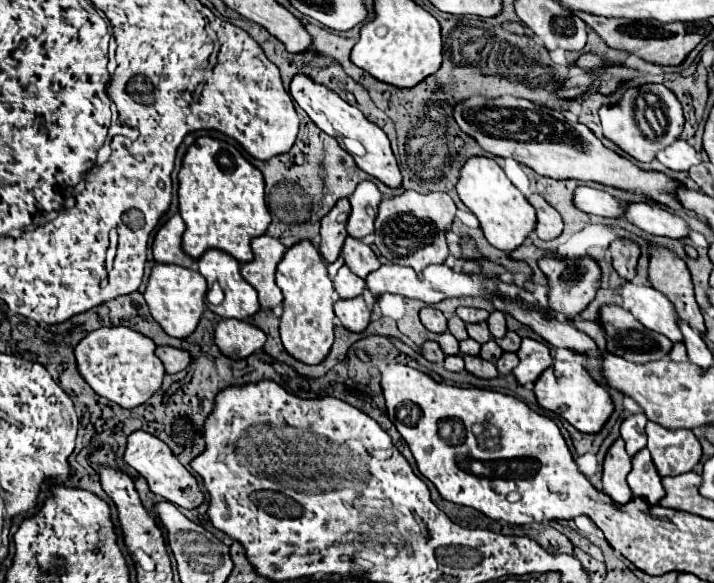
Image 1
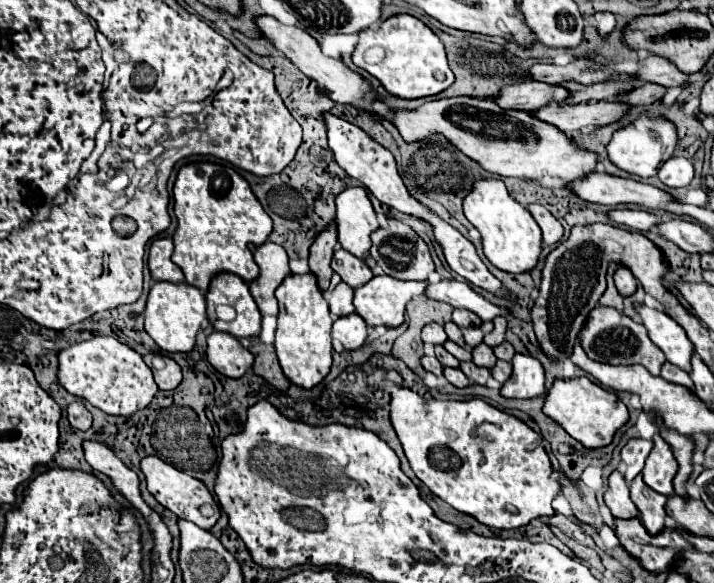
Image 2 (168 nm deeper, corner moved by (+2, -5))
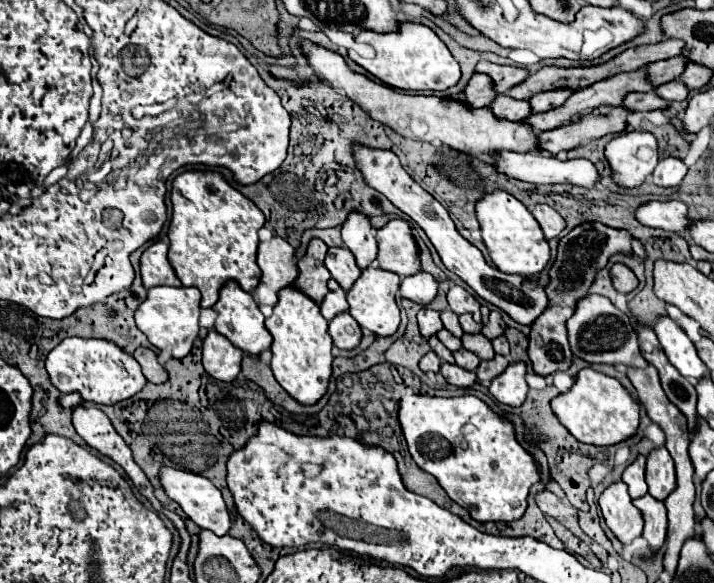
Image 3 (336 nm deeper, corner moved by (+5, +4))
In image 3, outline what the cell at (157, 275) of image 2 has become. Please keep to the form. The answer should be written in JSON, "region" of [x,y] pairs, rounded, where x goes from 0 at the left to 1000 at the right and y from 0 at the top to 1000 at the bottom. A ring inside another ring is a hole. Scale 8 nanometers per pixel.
{"region":[[[217,415],[197,439],[197,480],[203,494],[214,491],[254,491],[234,446],[234,419]]]}

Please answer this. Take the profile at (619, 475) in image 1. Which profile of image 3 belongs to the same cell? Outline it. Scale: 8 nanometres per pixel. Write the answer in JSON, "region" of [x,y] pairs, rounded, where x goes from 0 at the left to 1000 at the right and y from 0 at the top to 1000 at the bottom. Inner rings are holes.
{"region":[[[875,827],[856,830],[839,854],[845,889],[850,906],[870,926],[870,933],[884,933],[901,909],[898,878],[887,868]]]}

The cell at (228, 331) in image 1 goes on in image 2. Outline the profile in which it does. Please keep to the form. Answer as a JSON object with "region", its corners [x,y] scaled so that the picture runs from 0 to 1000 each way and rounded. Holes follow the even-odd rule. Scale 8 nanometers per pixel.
{"region":[[[300,568],[291,575],[289,612],[294,626],[317,647],[333,650],[356,623],[356,609],[317,568]]]}

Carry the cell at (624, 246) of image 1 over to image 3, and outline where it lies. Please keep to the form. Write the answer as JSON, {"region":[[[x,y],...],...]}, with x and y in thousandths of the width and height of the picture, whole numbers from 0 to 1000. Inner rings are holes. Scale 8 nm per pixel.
{"region":[[[861,453],[856,460],[856,480],[859,480],[861,497],[870,501],[870,504],[887,501],[892,494],[892,487],[895,487],[892,477],[889,477],[889,470],[875,453]]]}

